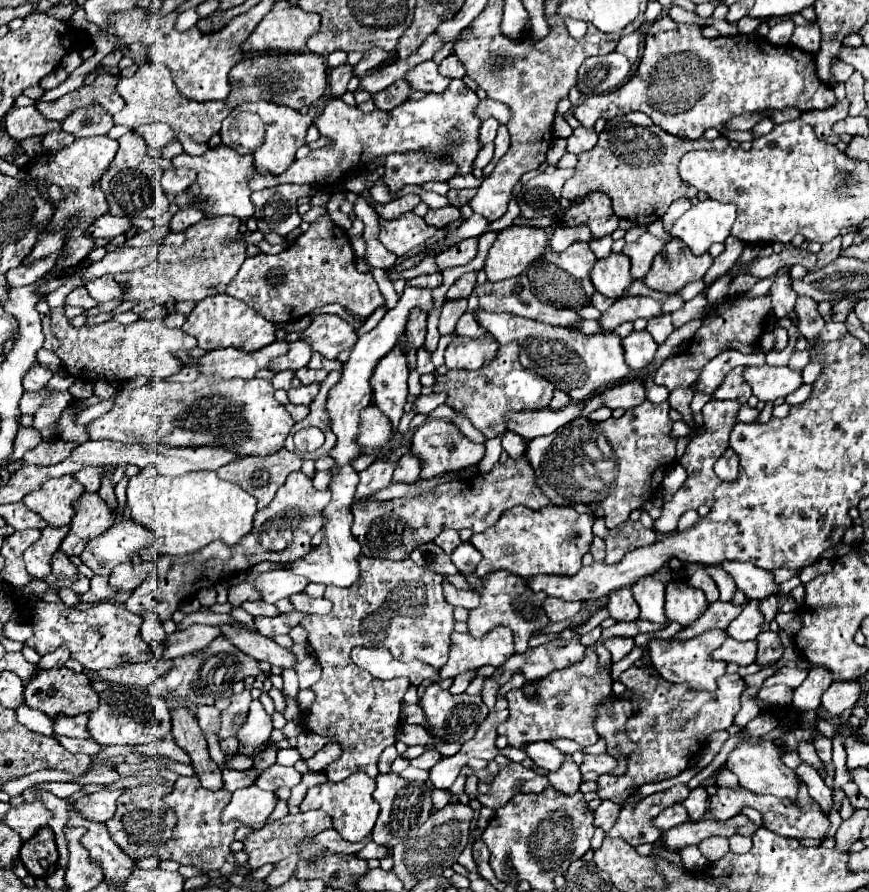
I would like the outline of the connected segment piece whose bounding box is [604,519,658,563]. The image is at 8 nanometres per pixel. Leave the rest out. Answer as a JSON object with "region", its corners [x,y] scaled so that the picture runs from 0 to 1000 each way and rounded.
{"region":[[[718,584],[709,593],[702,593],[702,600],[697,607],[697,631],[711,631],[718,620],[732,613],[750,611],[757,604],[757,598],[753,593],[743,593],[736,584]]]}

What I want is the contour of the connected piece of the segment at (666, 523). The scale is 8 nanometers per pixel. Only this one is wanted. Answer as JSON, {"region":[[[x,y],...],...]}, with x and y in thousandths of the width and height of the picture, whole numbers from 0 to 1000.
{"region":[[[817,447],[810,459],[808,459],[808,467],[810,467],[810,485],[808,488],[801,488],[794,492],[792,501],[789,501],[789,508],[785,510],[783,515],[783,521],[789,526],[792,530],[792,537],[787,539],[787,544],[780,548],[780,553],[771,559],[771,562],[764,562],[762,566],[762,575],[759,580],[753,584],[753,593],[759,595],[759,598],[773,598],[778,595],[778,589],[780,589],[780,582],[787,573],[792,571],[803,571],[808,566],[812,568],[819,568],[822,566],[822,548],[829,544],[826,539],[826,533],[822,530],[822,519],[831,512],[831,508],[838,503],[838,490],[840,490],[840,483],[845,481],[845,476],[849,474],[847,472],[847,465],[852,461],[852,452],[849,450],[826,450],[826,447]]]}

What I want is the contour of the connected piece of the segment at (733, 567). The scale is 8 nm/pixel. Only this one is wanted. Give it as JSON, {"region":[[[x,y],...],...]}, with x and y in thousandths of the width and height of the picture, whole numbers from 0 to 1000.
{"region":[[[829,629],[812,636],[829,636],[835,638],[835,642],[842,645],[847,651],[847,658],[858,665],[861,672],[879,672],[884,667],[895,665],[895,656],[888,649],[886,640],[872,638],[870,633],[856,631],[856,629]]]}

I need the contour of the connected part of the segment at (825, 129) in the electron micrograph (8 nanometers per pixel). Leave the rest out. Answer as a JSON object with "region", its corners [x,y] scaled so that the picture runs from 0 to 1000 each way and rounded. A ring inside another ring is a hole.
{"region":[[[964,113],[960,120],[951,122],[951,124],[939,124],[939,122],[937,124],[928,124],[928,127],[923,127],[921,133],[937,142],[937,147],[939,147],[944,158],[962,163],[967,158],[967,154],[957,147],[957,140],[962,136],[976,131],[976,118],[978,118],[976,113]]]}

